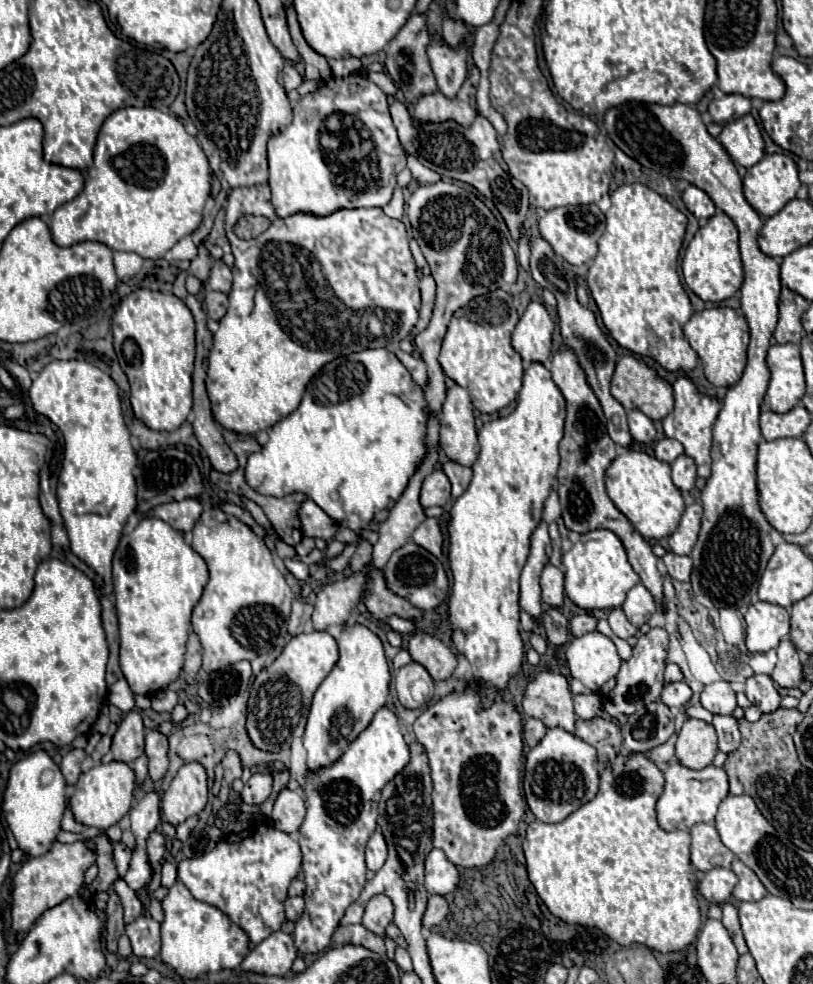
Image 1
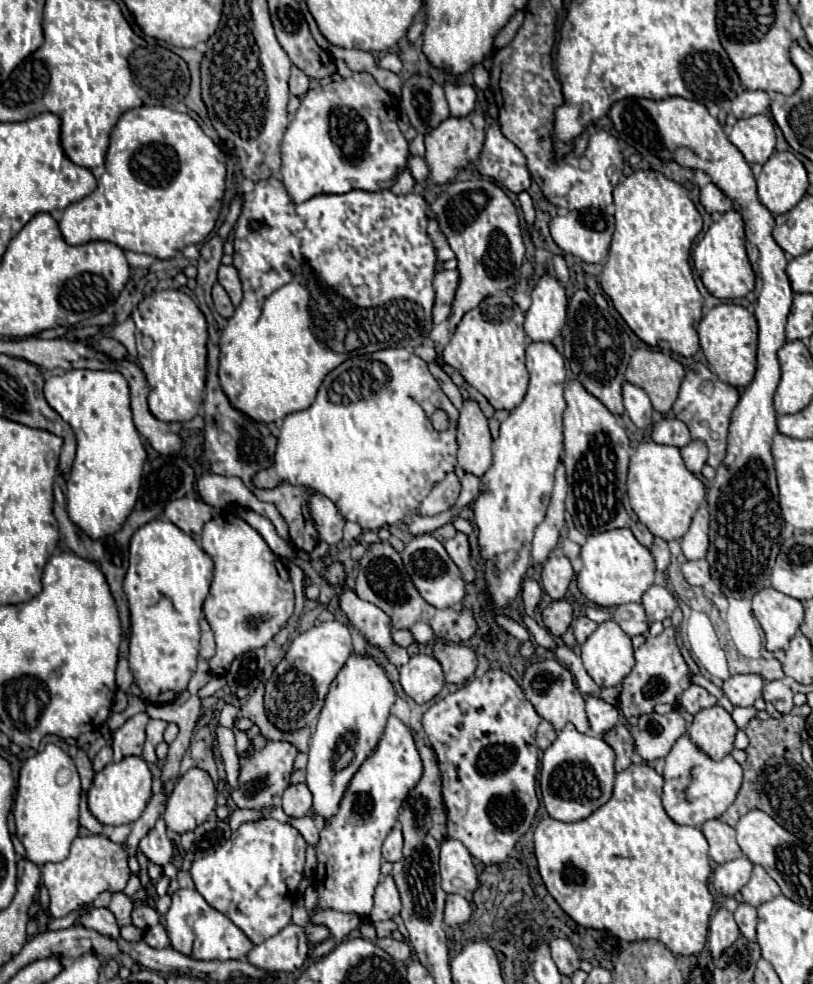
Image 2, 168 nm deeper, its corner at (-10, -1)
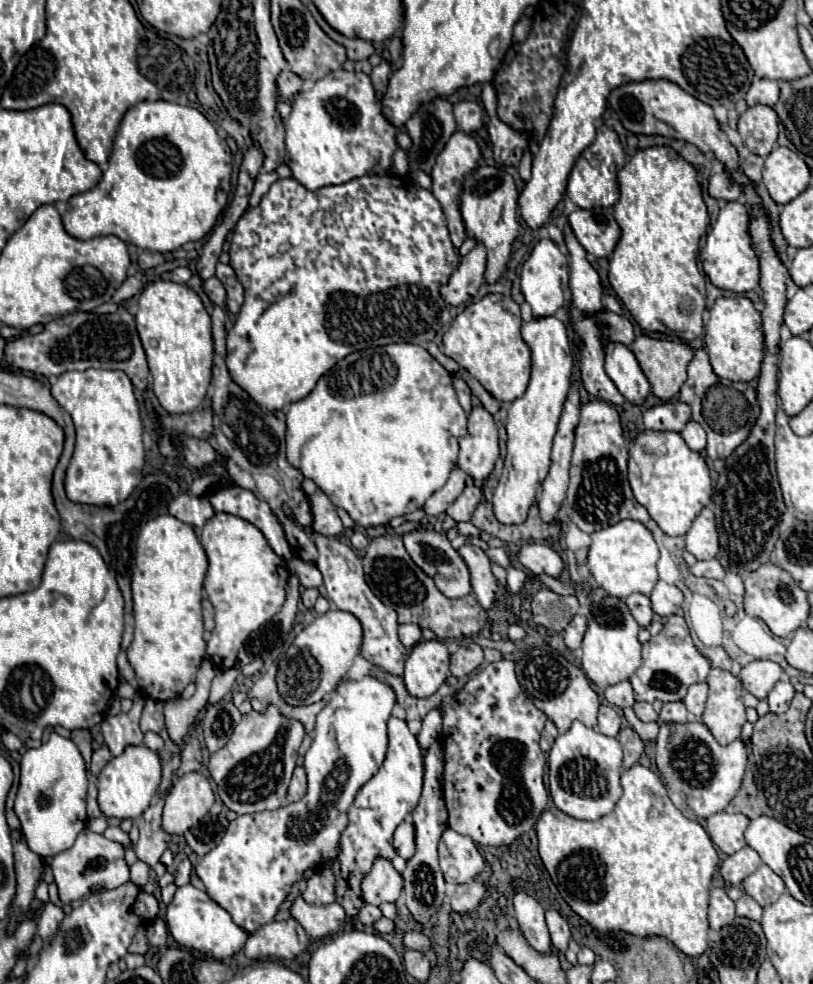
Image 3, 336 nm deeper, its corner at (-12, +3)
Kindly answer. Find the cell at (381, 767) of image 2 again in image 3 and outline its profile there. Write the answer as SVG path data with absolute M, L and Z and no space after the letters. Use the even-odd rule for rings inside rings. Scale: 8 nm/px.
M400 718L388 720L388 752L380 770L360 788L350 812L348 812L348 828L342 834L342 850L338 858L332 862L332 870L336 874L336 902L346 910L348 916L356 916L362 906L360 880L372 868L376 856L394 858L396 850L392 846L392 836L398 824L414 810L422 792L422 776L424 776L424 760L422 750L418 746L416 736L408 730L406 722Z

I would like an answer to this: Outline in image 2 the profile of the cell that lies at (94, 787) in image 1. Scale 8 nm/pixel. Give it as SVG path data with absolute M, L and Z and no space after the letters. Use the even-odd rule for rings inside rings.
M130 756L118 764L112 762L104 770L96 772L92 788L88 790L88 808L92 816L106 826L130 824L140 818L150 794L152 794L152 776L148 764L138 756Z

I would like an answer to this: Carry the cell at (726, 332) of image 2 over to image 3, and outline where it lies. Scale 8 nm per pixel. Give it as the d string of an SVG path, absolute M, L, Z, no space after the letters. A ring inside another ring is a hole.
M718 298L710 308L710 322L704 336L710 366L716 376L732 382L752 382L760 376L764 358L764 330L762 316L750 298Z

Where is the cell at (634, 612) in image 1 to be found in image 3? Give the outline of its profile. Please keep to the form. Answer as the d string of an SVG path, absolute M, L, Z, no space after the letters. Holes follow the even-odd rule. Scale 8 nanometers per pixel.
M660 580L654 586L654 590L650 594L650 600L652 600L652 610L658 616L672 616L680 610L680 606L684 602L684 594L674 584L668 584L668 582Z

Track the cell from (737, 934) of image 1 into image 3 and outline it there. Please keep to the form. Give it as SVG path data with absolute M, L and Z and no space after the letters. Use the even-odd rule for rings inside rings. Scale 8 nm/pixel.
M742 894L742 898L736 902L736 914L744 916L744 918L760 920L762 918L762 908L754 898L750 898L748 894Z

